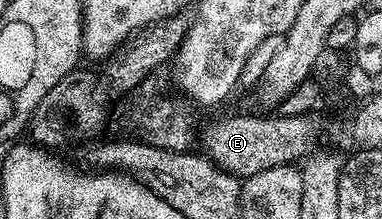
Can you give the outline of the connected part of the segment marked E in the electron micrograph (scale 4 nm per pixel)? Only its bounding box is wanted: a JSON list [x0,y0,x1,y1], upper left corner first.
[201,113,318,177]

